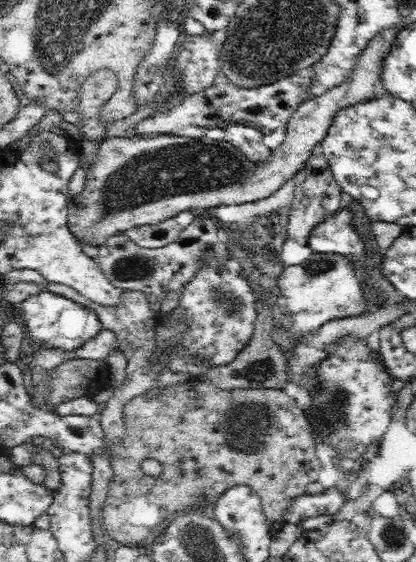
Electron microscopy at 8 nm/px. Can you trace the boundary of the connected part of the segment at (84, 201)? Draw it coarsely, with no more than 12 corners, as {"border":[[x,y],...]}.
{"border":[[382,29],[338,86],[290,116],[266,163],[222,140],[98,146],[68,199],[78,242],[266,198],[304,168],[336,113],[389,92]]}

